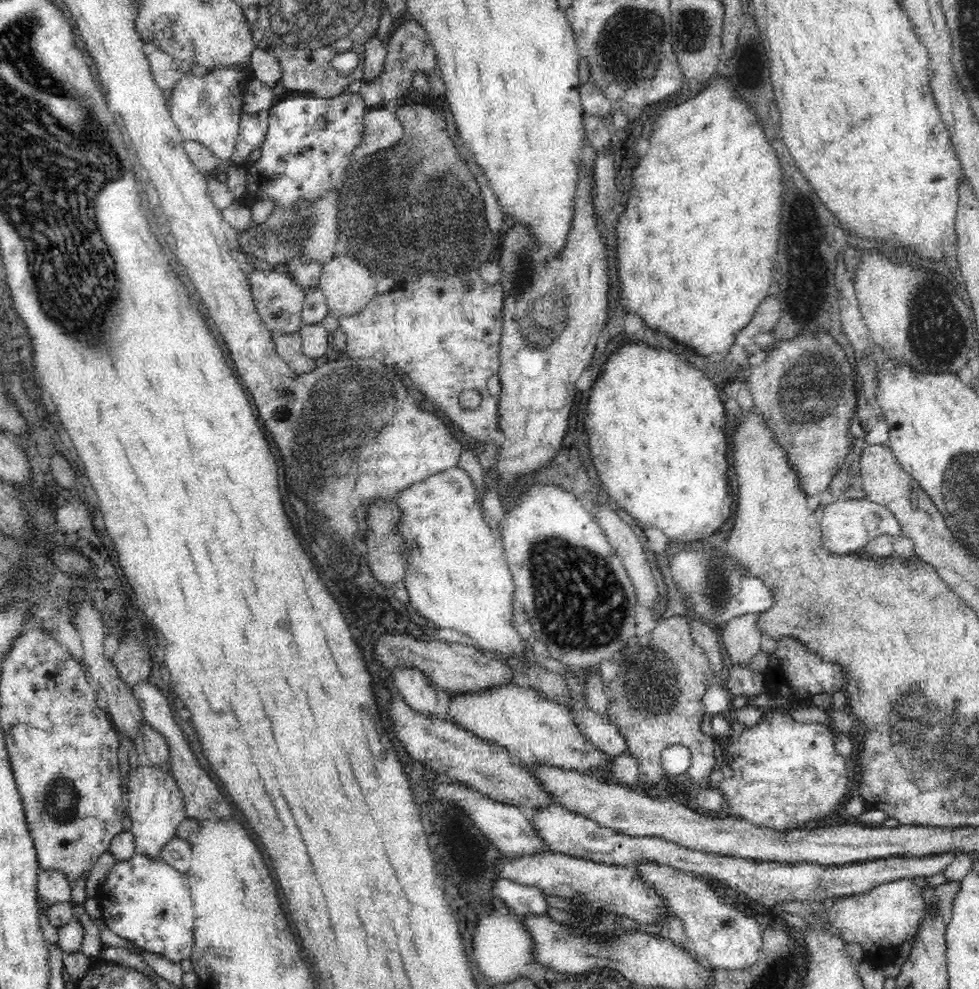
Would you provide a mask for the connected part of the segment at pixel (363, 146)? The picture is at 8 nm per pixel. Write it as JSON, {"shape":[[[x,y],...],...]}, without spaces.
{"shape":[[[390,106],[368,111],[365,117],[364,134],[360,138],[362,142],[350,154],[352,155],[350,167],[362,162],[372,152],[396,144],[403,134],[403,125],[396,117],[395,112],[390,109]]]}

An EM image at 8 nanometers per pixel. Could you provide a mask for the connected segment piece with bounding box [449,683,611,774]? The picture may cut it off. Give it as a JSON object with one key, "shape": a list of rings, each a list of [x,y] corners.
{"shape":[[[506,683],[472,695],[449,693],[449,709],[452,721],[483,740],[505,747],[509,754],[518,756],[518,764],[537,763],[586,774],[604,772],[610,767],[610,758],[604,758],[602,751],[584,739],[565,705],[548,702],[536,689],[525,690],[516,683]]]}

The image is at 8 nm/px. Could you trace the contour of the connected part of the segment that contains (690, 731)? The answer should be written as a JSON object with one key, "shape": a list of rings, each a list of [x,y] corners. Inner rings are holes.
{"shape":[[[678,615],[658,622],[660,624],[650,632],[635,636],[634,650],[624,648],[620,660],[614,660],[618,666],[610,682],[614,696],[608,722],[626,739],[627,754],[635,756],[638,765],[635,787],[647,790],[661,780],[692,779],[701,788],[707,788],[716,766],[714,750],[717,744],[713,737],[702,732],[700,723],[705,713],[703,698],[715,678],[706,653],[692,636],[691,618]],[[675,745],[688,748],[691,763],[683,774],[669,775],[662,766],[662,752]]]}

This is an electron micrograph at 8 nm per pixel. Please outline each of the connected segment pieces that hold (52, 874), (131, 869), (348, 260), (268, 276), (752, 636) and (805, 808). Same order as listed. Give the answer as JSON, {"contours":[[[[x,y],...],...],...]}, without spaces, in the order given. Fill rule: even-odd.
{"contours":[[[[39,870],[37,876],[37,895],[42,908],[69,902],[71,886],[59,870]]],[[[135,852],[130,862],[116,862],[94,898],[102,904],[102,918],[118,938],[126,938],[141,951],[182,963],[193,952],[196,918],[186,874],[161,860]]],[[[334,254],[331,260],[322,268],[319,289],[326,295],[328,313],[333,316],[352,316],[353,313],[362,312],[364,307],[377,295],[377,280],[370,268],[356,262],[350,254]]],[[[257,270],[247,274],[251,284],[251,293],[255,300],[255,309],[264,324],[272,331],[282,334],[299,331],[303,326],[302,305],[305,292],[292,278],[273,270]]],[[[748,613],[731,618],[722,628],[722,649],[726,650],[733,665],[748,665],[750,659],[761,651],[760,636],[762,636],[762,631],[756,624],[756,620],[758,620],[758,613]]],[[[776,710],[764,713],[762,720],[745,728],[739,736],[731,738],[724,752],[727,765],[734,770],[732,778],[724,778],[718,787],[726,798],[726,806],[734,818],[742,818],[757,827],[792,830],[802,828],[806,822],[828,816],[846,796],[850,778],[850,760],[837,751],[835,735],[828,723],[804,724],[797,722],[789,711]]]]}

